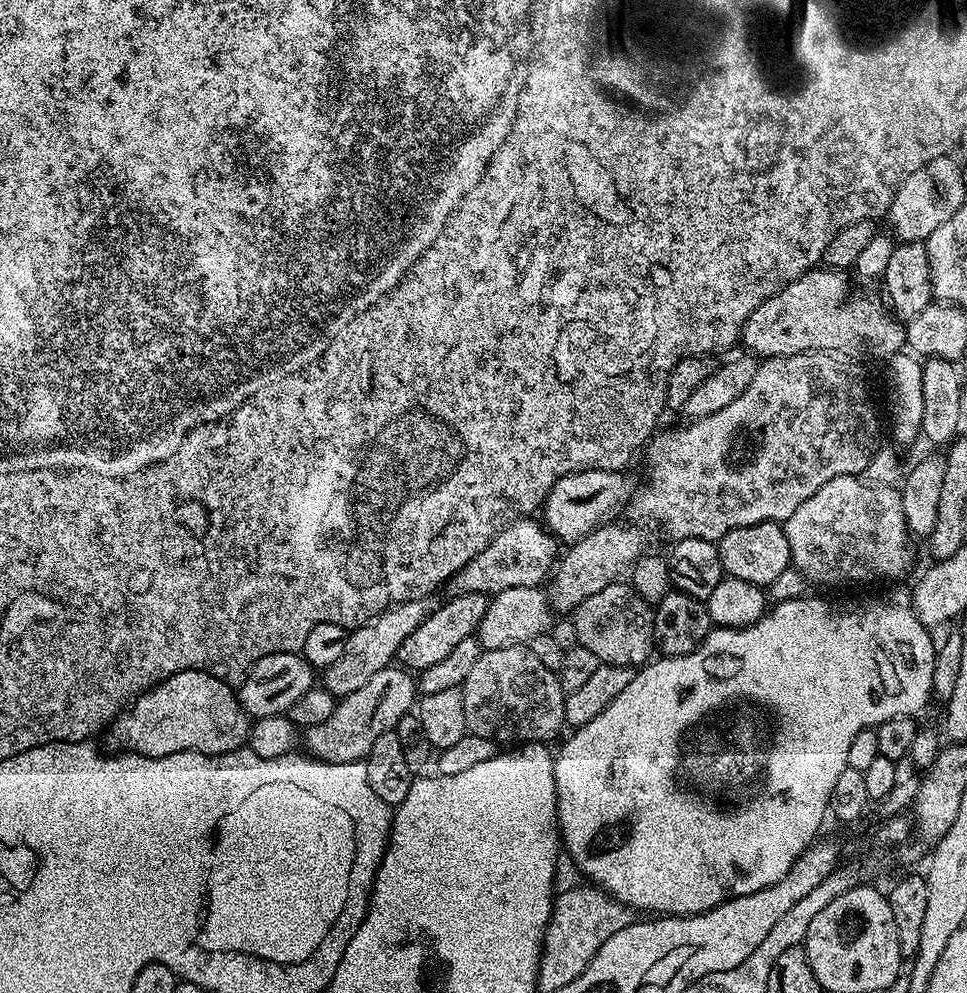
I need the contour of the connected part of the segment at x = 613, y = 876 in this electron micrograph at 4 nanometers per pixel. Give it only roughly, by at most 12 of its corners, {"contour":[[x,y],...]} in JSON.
{"contour":[[801,598],[653,659],[558,748],[562,848],[644,914],[774,886],[911,607]]}

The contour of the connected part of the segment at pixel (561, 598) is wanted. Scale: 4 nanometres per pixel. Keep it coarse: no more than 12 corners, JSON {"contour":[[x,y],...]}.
{"contour":[[601,524],[559,557],[547,585],[575,613],[645,555],[644,536]]}

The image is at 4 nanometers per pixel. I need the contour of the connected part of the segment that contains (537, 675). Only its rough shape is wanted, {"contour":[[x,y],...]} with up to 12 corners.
{"contour":[[529,645],[483,651],[460,689],[471,735],[548,742],[567,693]]}

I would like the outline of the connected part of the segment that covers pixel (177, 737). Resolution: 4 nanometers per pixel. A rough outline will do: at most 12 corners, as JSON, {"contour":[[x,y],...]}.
{"contour":[[187,668],[112,721],[117,749],[225,756],[249,743],[229,681]]}

